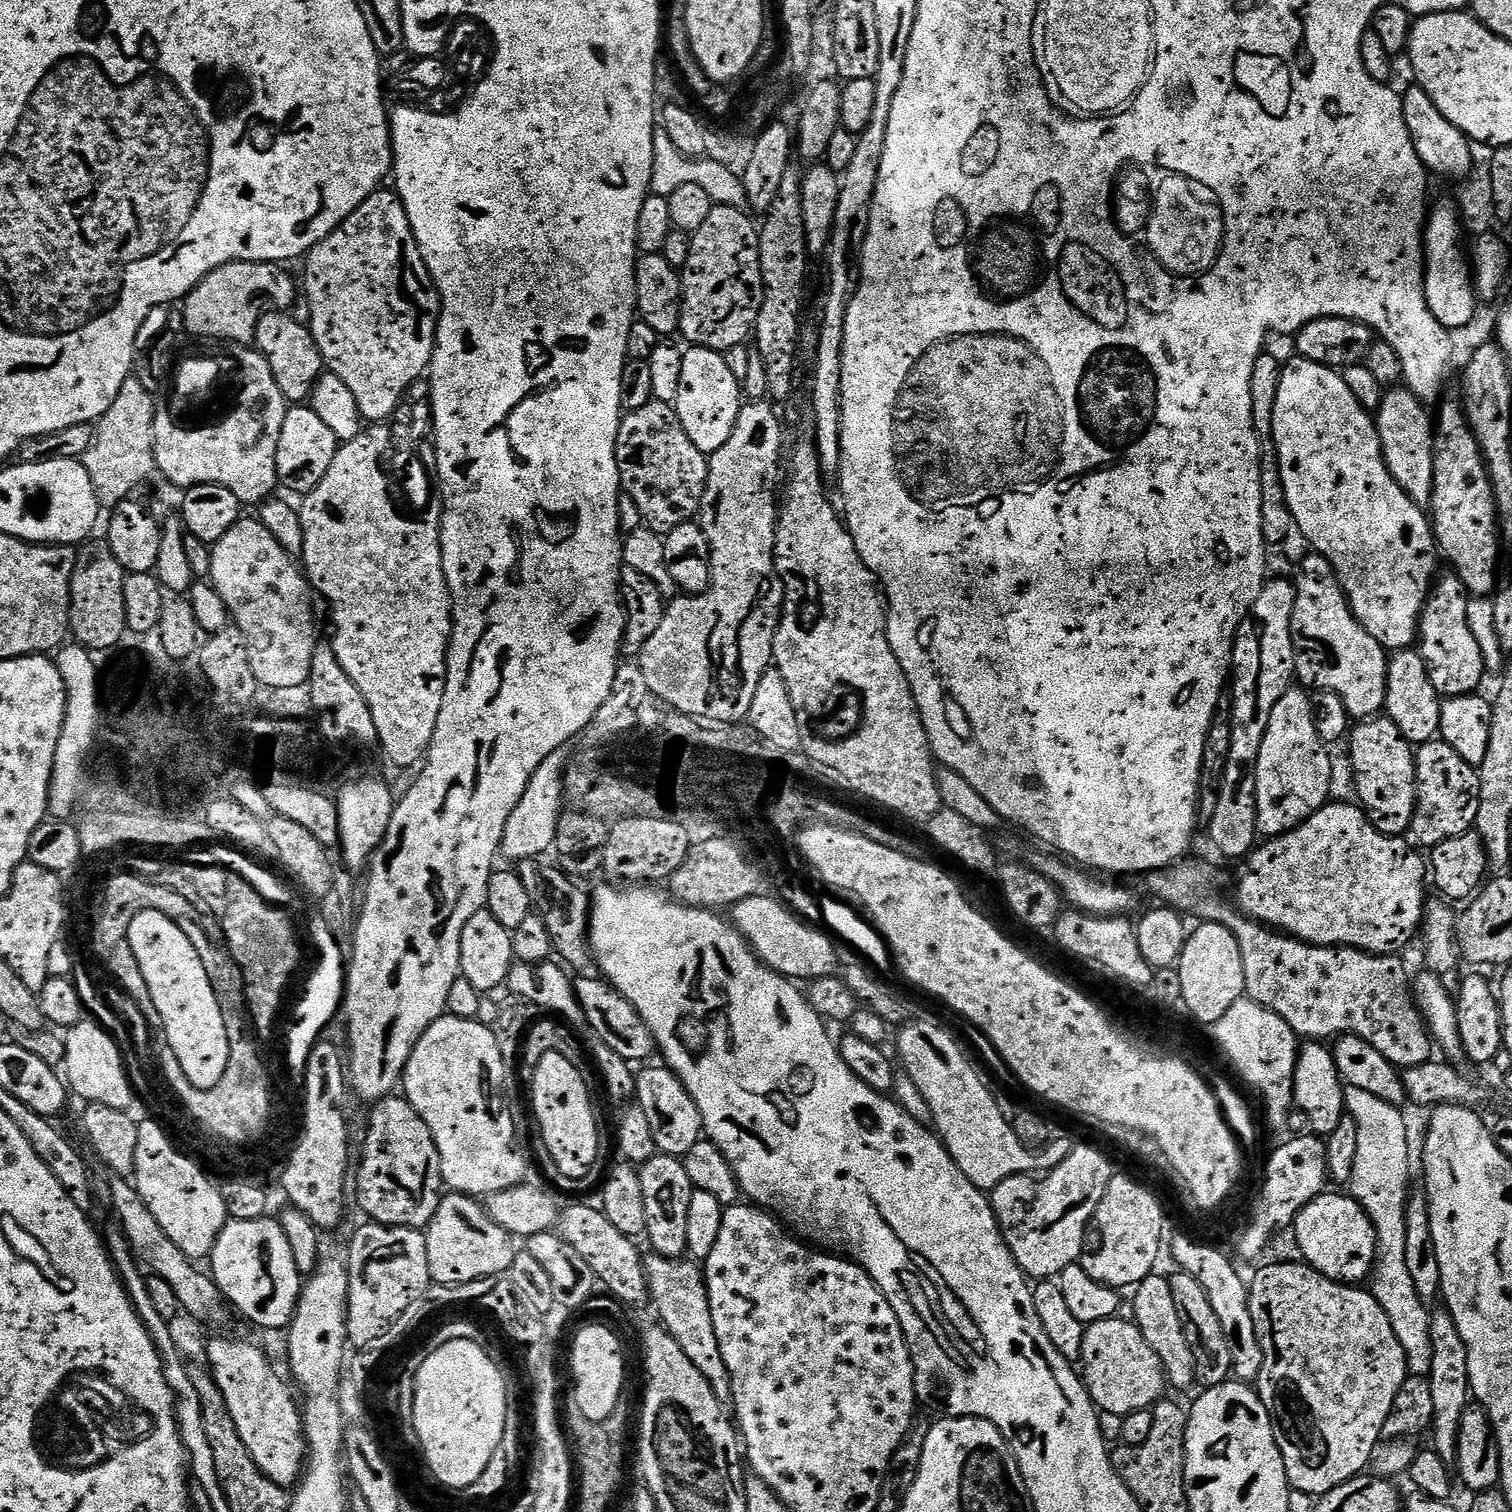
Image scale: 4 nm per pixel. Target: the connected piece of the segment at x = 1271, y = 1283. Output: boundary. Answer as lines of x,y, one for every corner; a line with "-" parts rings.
1299,1263
1266,1265
1253,1280
1250,1280
1248,1301
1250,1314
1254,1318
1254,1330
1258,1330
1258,1342
1262,1342
1262,1374
1258,1381
1258,1391
1272,1419
1274,1438
1284,1459
1289,1485
1295,1491
1308,1492
1313,1498
1319,1498
1325,1496
1330,1490
1342,1486
1342,1482
1353,1480
1361,1475
1371,1465
1372,1456
1384,1436
1386,1418
1394,1406
1394,1398
1398,1395
1398,1390
1402,1390
1402,1382
1410,1373
1406,1354
1394,1334
1394,1326
1390,1326
1390,1318
1386,1318
1386,1310
1382,1310
1382,1306
1367,1287
1341,1284
1338,1280
1326,1278
1311,1264

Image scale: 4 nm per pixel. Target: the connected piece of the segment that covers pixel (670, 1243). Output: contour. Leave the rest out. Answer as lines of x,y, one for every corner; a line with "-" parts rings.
658,1154
639,1165
638,1171
642,1182
642,1199
646,1205
646,1240
652,1243
651,1251
666,1257
683,1257
688,1251
686,1233
690,1198
694,1191
683,1159

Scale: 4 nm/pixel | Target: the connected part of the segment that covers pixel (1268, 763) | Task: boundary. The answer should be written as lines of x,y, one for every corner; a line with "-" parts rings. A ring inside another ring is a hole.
1303,687
1289,688
1282,698
1278,698
1278,706
1270,710
1270,722
1254,769
1258,810
1256,827
1265,837
1283,836
1329,803
1332,760
1328,752
1329,745
1318,734
1313,697

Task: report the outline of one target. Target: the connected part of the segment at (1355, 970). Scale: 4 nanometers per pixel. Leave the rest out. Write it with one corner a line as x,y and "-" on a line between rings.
1185,858
1168,864
1165,868
1147,873
1144,884
1158,896
1161,905
1175,908
1189,917
1197,916
1197,921
1221,924
1238,938
1238,950
1242,950
1242,974
1247,999
1258,1002
1266,1010
1278,1014
1295,1030
1297,1037
1312,1042
1328,1042
1348,1033
1365,1039
1382,1053
1397,1069
1413,1068
1433,1059
1434,1041
1428,1035
1424,1018
1412,998
1410,972
1396,954
1373,954
1361,952
1359,948
1347,946
1317,946
1306,944
1287,934
1281,934
1251,917
1245,916
1231,899
1224,897
1224,872
1207,864
1204,860

